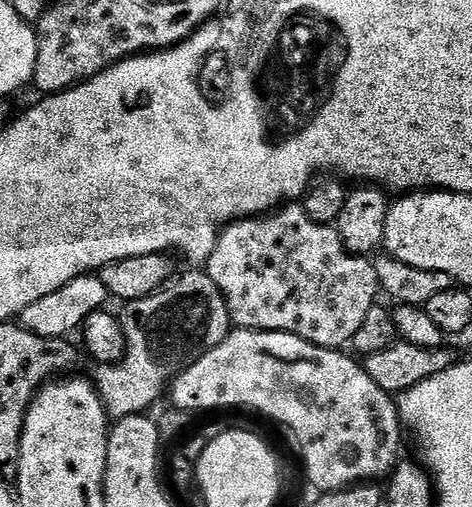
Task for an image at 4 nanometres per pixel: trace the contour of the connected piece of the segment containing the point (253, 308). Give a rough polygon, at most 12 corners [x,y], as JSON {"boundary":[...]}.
{"boundary":[[300,204],[235,220],[204,272],[243,330],[353,343],[373,261]]}

